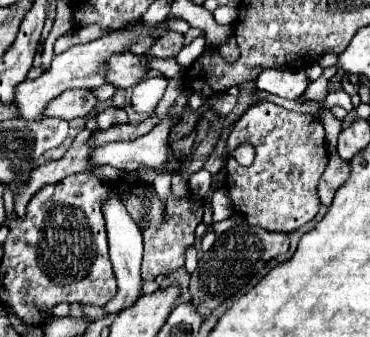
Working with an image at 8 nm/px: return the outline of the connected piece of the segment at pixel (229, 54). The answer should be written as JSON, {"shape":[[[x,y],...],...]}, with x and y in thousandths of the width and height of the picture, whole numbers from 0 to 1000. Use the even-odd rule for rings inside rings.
{"shape":[[[624,95],[624,110],[619,122],[611,128],[603,128],[589,151],[595,163],[611,178],[611,181],[635,181],[646,169],[649,151],[643,142],[643,134],[638,128],[638,119],[632,113],[632,95]]]}

